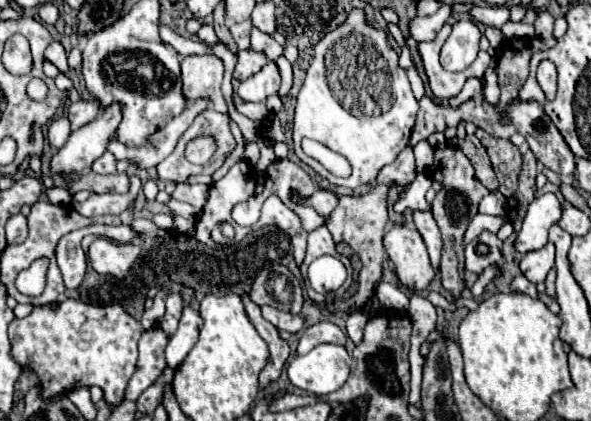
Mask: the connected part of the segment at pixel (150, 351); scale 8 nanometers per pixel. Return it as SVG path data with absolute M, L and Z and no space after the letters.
M154 327L154 329L148 329L144 331L140 343L138 343L138 367L128 383L128 395L126 399L128 401L136 401L144 389L148 389L160 375L160 371L166 367L166 361L164 361L164 347L166 347L166 341L164 339L164 333Z

